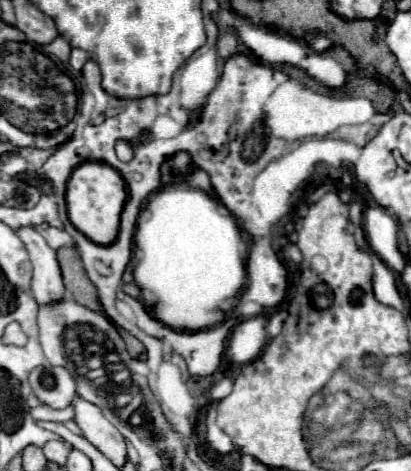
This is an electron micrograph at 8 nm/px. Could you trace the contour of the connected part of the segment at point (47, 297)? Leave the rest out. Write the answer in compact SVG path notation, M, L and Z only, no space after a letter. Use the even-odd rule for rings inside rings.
M24 227L18 231L18 237L28 249L34 277L32 277L32 295L38 305L52 305L56 301L62 301L66 295L66 287L62 281L60 265L56 259L56 251L48 247L44 237L38 229Z

